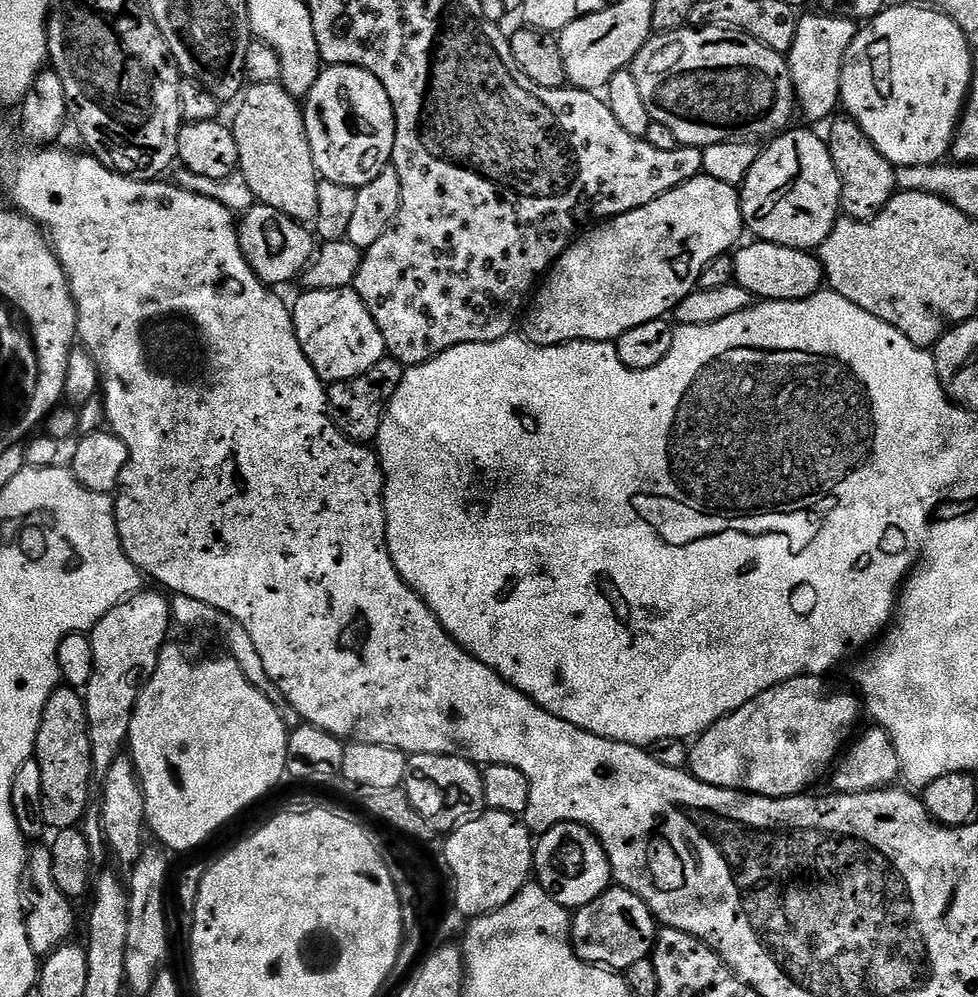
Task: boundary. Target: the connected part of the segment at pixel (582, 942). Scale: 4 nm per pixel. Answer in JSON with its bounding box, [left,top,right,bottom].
[571,886,658,974]

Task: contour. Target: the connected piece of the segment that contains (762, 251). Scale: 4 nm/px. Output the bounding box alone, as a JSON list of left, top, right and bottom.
[735,240,825,301]

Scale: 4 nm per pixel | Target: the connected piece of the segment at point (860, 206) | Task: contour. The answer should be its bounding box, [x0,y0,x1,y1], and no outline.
[826,118,896,220]

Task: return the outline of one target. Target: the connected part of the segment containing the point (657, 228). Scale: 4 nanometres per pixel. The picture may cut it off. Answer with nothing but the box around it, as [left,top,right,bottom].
[522,174,745,348]

